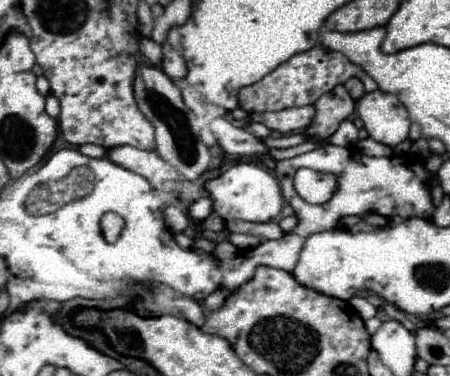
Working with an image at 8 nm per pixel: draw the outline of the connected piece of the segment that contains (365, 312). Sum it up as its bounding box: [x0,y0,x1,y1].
[350,296,377,321]

